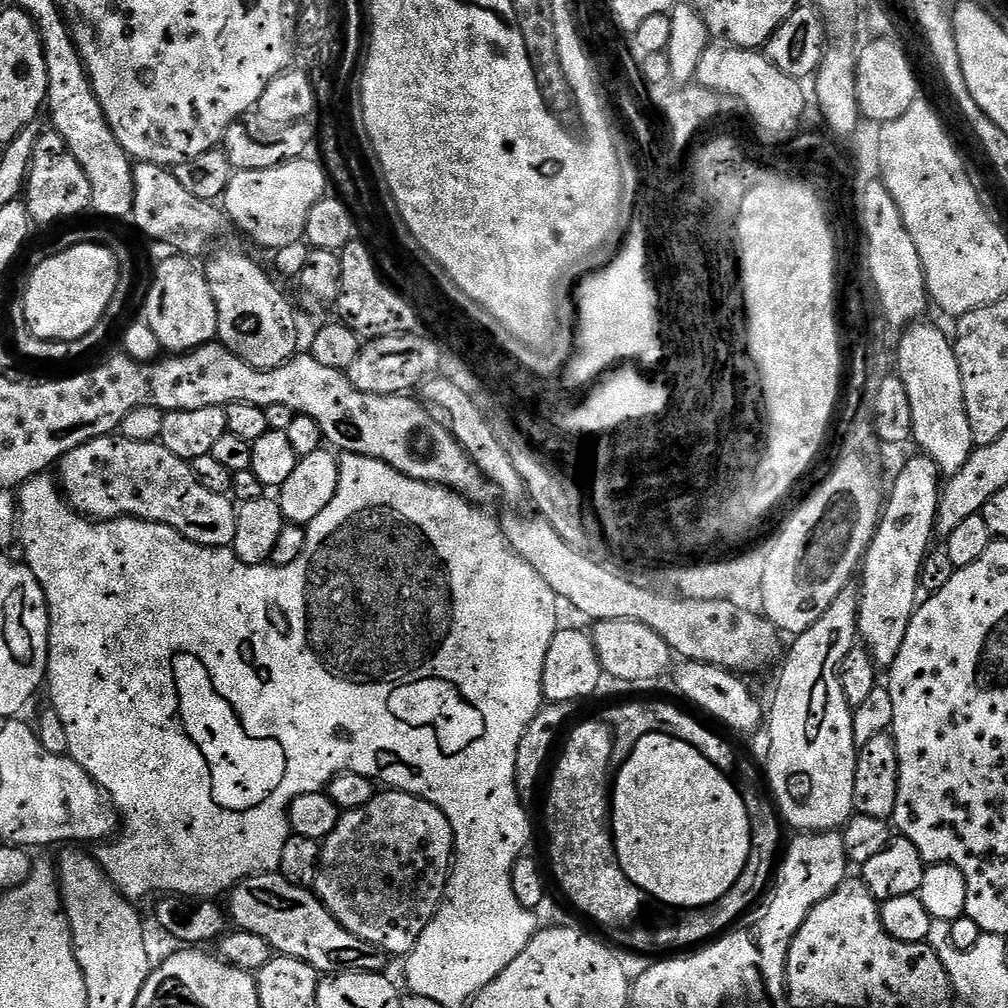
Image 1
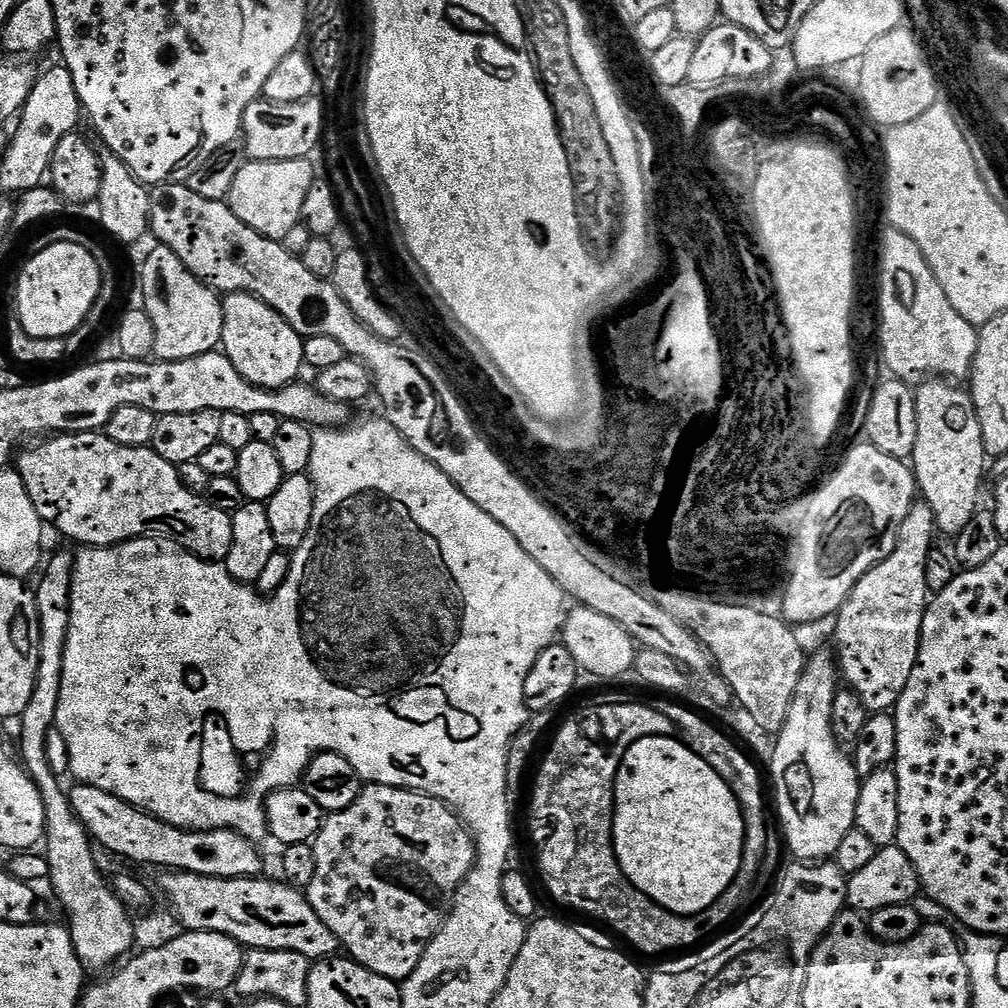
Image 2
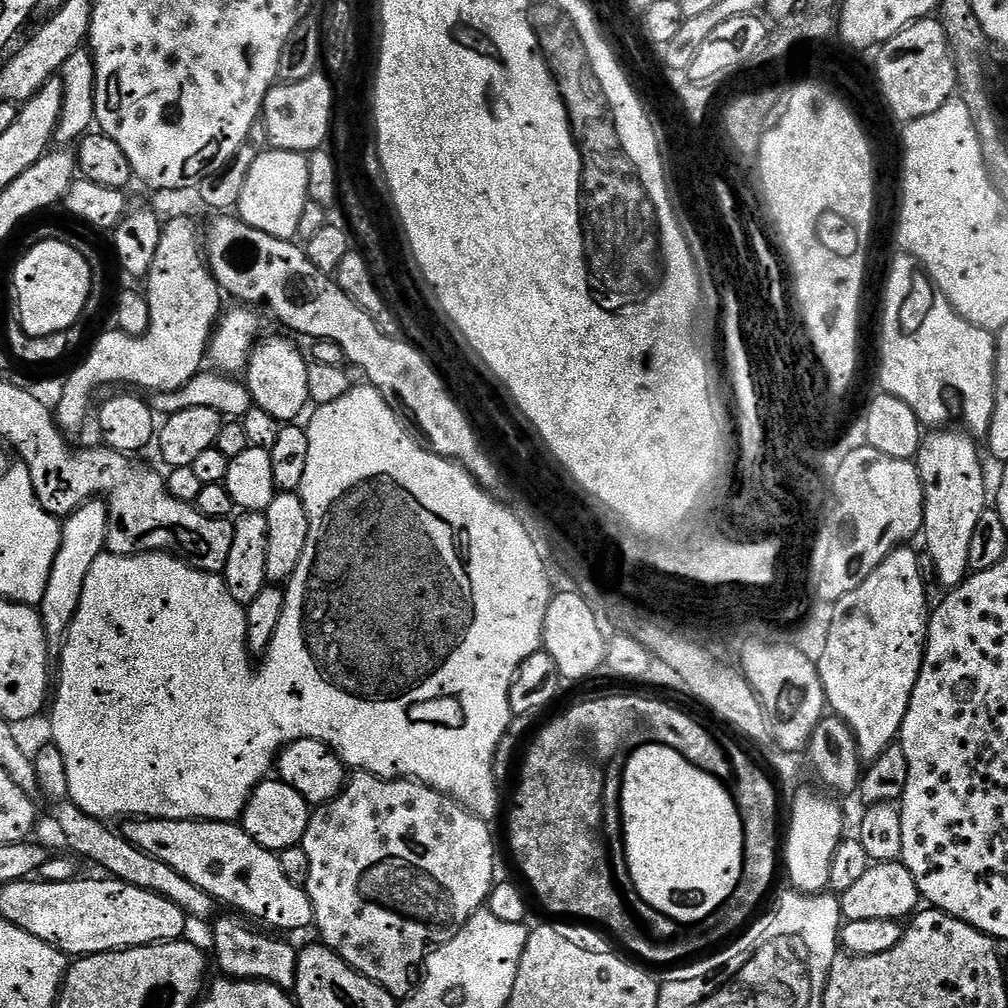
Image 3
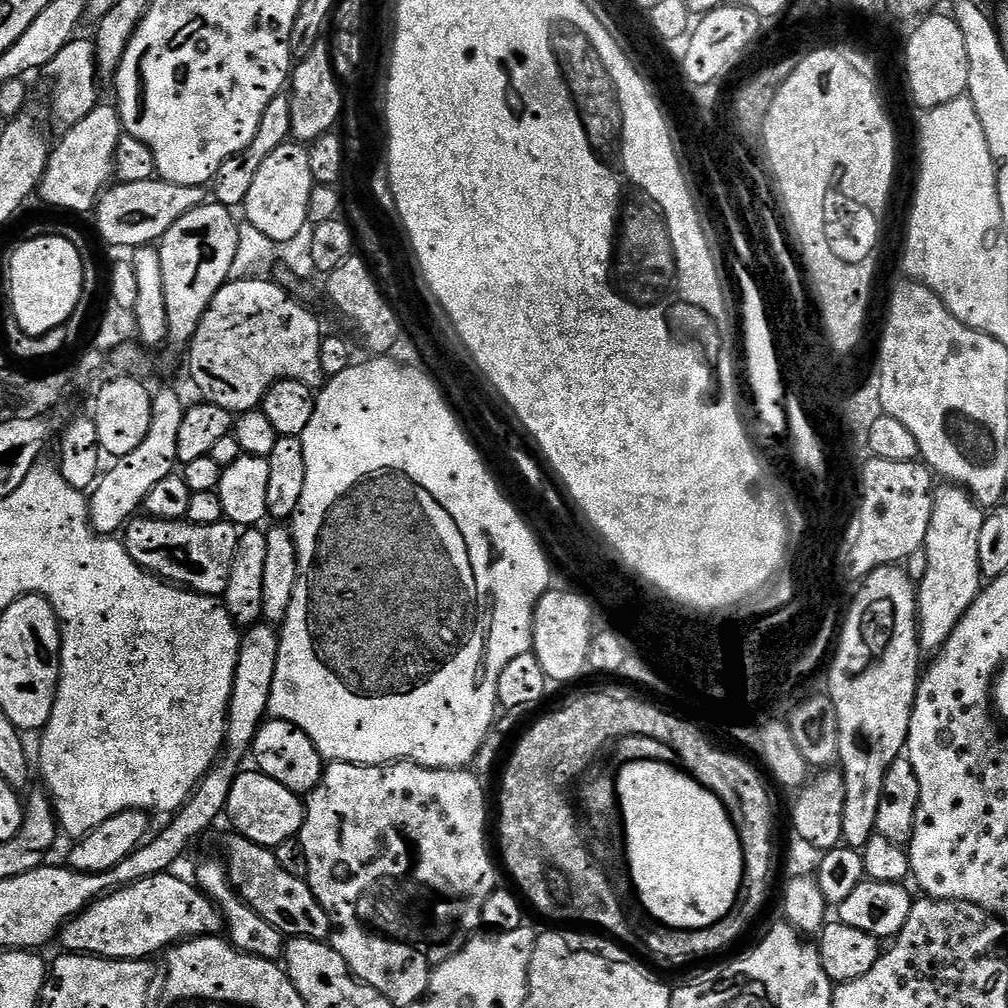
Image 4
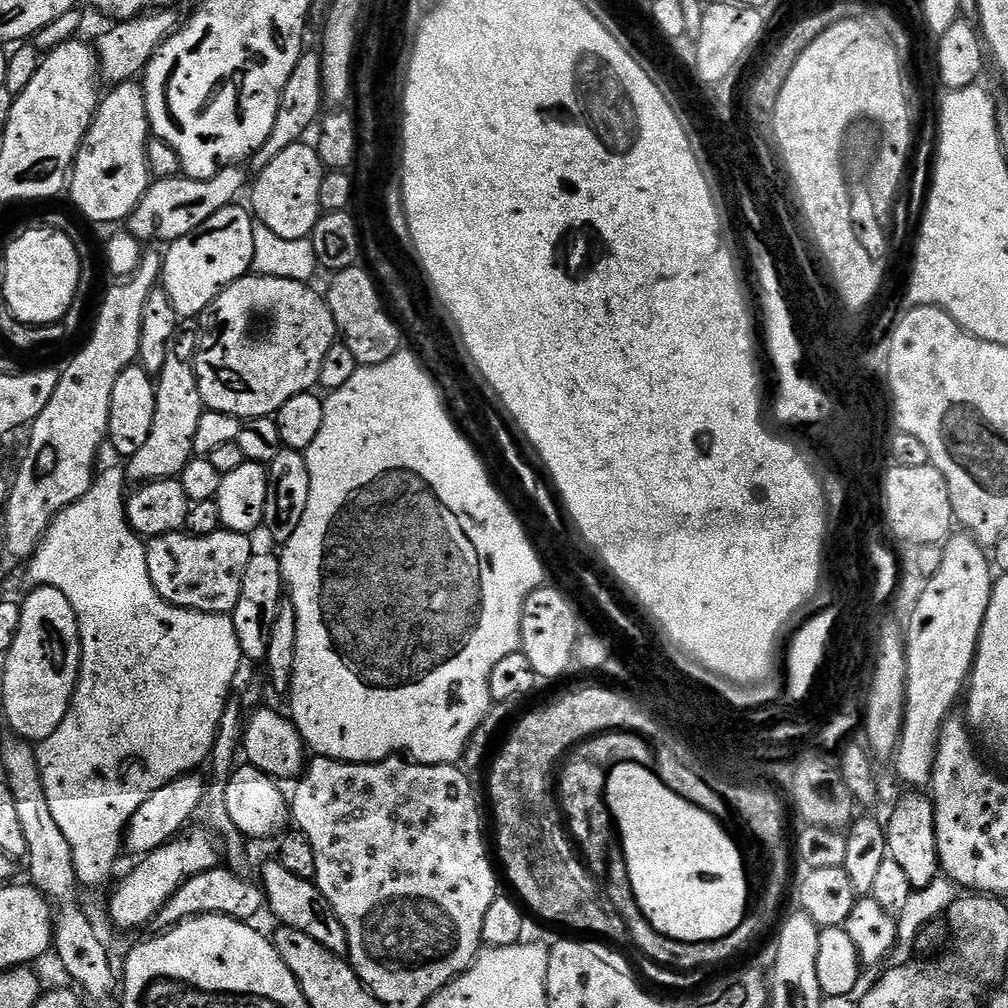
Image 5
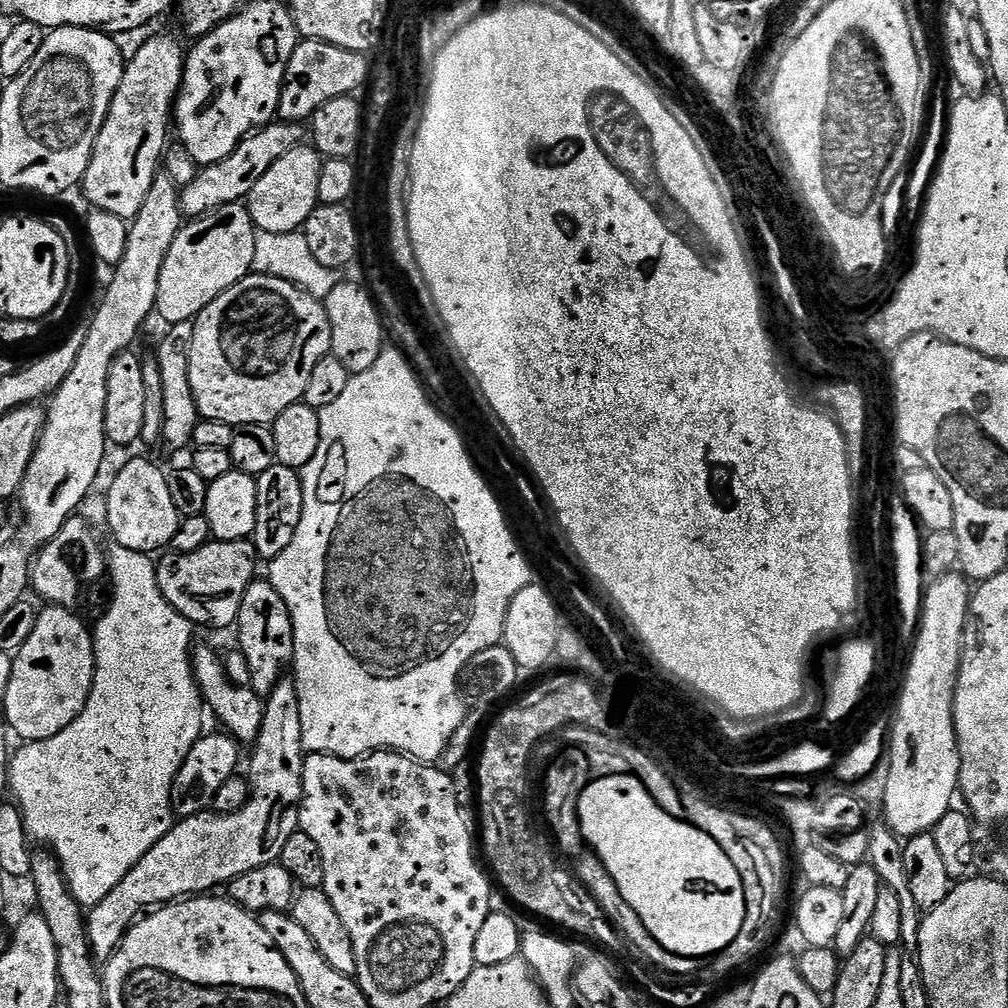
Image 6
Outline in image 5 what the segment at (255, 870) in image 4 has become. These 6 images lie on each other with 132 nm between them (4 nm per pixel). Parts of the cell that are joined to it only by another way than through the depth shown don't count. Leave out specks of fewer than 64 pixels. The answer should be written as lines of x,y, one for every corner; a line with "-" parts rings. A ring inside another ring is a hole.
272,858
272,861
261,870
258,880
264,889
267,911
272,911
280,919
279,923
283,927
302,930
302,934
314,938
314,942
326,946
326,950
330,950
336,956
344,956
347,953
346,930
342,922
338,922
338,914
334,914
334,910
313,881
290,874
290,870
286,870
286,866
282,866
276,858

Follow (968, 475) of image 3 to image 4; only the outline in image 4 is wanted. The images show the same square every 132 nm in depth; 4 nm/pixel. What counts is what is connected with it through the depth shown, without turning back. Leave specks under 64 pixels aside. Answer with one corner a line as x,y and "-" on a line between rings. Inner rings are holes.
959,486
937,487
932,498
930,526
924,539
923,555
926,557
922,569
924,577
918,580
916,594
916,619
918,621
918,643
925,653
935,654
950,638
954,626
970,610
974,598
982,587
982,577
978,566
978,534
982,534
982,522
986,515
985,509
977,504
963,488

